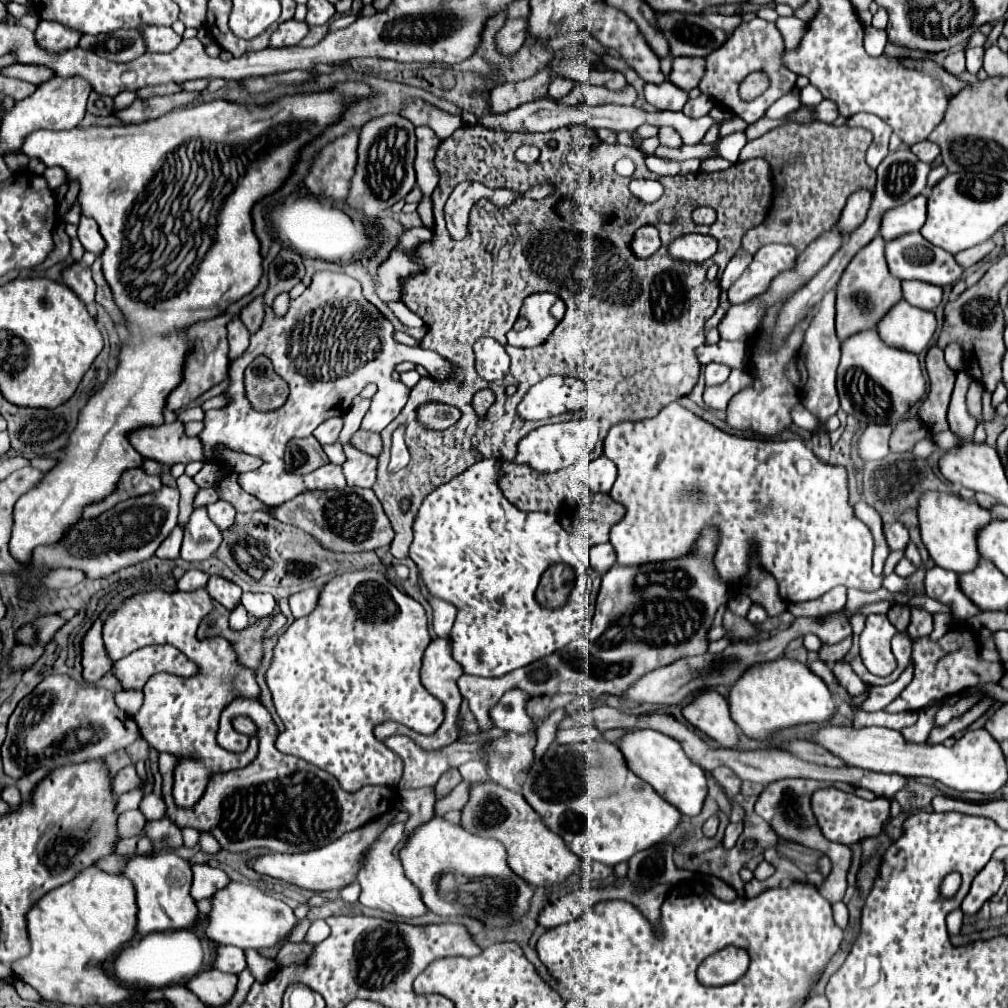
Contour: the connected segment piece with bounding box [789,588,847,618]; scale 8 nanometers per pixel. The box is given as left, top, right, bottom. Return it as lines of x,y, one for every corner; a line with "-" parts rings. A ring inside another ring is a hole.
833,588
823,598
817,598
811,602
801,602
801,604
789,604
789,612
797,618
799,616
825,616
825,614
843,610
846,602
847,589

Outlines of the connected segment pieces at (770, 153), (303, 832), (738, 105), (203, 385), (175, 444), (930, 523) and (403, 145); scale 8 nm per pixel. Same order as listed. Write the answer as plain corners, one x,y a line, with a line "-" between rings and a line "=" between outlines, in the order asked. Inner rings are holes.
813,122
813,126
783,124
747,142
739,154
739,162
751,158
769,162
773,174
773,200
767,218
743,236
741,248
747,254
755,254
761,246
779,242
791,244
797,252
803,252
815,238
831,230
839,222
841,210
853,192
875,190
875,170
865,162
865,152
871,142
873,134
865,128
833,126
825,122
=
235,698
229,706
225,706
225,710
221,712
221,718
227,720
227,718
241,716
241,714
249,716
259,726
261,744
259,744
257,758
251,764
247,764
245,768
213,774
207,782
205,794
191,808
179,808
173,800
173,794
171,794
171,790
173,790
173,770
175,770
179,758
175,754
161,752
159,770
163,774
163,800
167,804
167,818
171,822
175,822
179,828
191,826
195,830
211,832
217,838
217,842
221,844
221,848
225,848
229,852
245,852
245,850
251,850
251,848
265,848
269,852
309,852
309,850
323,848
325,844
337,840
345,832
351,832
351,830
367,824
373,818
379,818
381,814
385,814
391,808
393,796
391,796
391,790
385,788
385,786
367,786
367,788
361,788
357,794
349,794
325,770
321,770
321,768
317,768
309,762
303,762
295,756
279,754
279,750
275,750
275,738
277,738
279,730
275,726
271,714
267,712
267,708
259,700
255,700
255,698
=
755,18
751,22
743,22
735,32
733,36
715,52
711,52
705,62
707,62
707,70
705,70
705,76
699,84
701,92
711,96
717,104
729,108
733,114
737,114
739,118
743,118
747,124
753,124
757,122
759,118
763,118
765,110
775,102
779,100
785,92
793,90
795,86
795,74
791,70
787,70
781,62
781,56
783,56
783,50
785,50
785,44
783,44
783,36
781,32
775,28
775,24
771,22
765,22
761,18
-
755,70
763,70
769,74
771,78
771,86
767,92
763,92
763,96
759,96
757,100
753,102
743,102
739,98
739,84
741,80
755,72
=
229,314
217,316
213,320
195,324
189,328
187,336
193,340
193,352
187,356
187,366
185,366
185,380
181,382
181,386
177,390
173,390
167,408
173,412
179,412
183,408
187,408
193,400
197,400
203,392
207,392
209,388
213,388
215,384
223,382
227,378
227,370
229,370
229,358
227,358
227,324
231,322
=
183,422
163,424
157,428
139,428
131,432
129,442
143,458
167,466
203,460
199,438
189,438
183,430
=
927,490
919,498
917,506
917,518
919,518
919,530
921,530
921,540
933,558
933,562
939,568
953,570
957,574
969,572
975,568
979,562
979,552
977,552
977,530
991,522
991,514
981,508
977,502
967,502
961,496
953,496
947,492
933,492
=
387,114
367,122
359,134
359,162
351,180
347,204
361,210
369,218
377,218
383,210
403,200
415,186
415,126
395,114

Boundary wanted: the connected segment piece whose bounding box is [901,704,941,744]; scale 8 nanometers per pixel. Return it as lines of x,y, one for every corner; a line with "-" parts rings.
929,704
927,708
923,708
923,710
919,712
919,720
917,720
913,726
901,730
903,738
907,738
909,742
915,742
915,744
925,742
927,736
929,736
929,732
931,732
931,728
935,726
935,724
933,724
933,716
935,716
935,712
937,712
939,706
941,706
941,704

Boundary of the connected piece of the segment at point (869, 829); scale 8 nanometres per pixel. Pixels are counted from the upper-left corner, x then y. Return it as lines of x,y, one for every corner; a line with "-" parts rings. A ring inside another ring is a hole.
821,788
815,790
811,796
811,808
817,818
817,824
823,832
823,836
831,842
839,844
855,844
869,836
879,836
883,826
887,824
889,816
889,800
887,798
875,798
875,800
863,800
855,794
847,794
837,788

